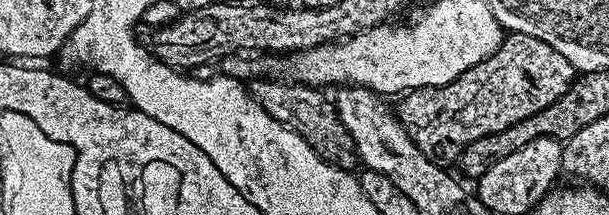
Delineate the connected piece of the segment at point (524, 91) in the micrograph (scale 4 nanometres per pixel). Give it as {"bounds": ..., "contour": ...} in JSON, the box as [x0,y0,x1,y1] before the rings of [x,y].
{"bounds":[396,33,575,165],"contour":[[[510,33],[498,51],[460,73],[450,84],[416,88],[403,94],[397,100],[396,114],[424,157],[433,163],[450,165],[472,141],[500,133],[540,113],[540,109],[548,109],[552,101],[574,84],[575,78],[574,67],[564,53],[556,53],[556,49],[540,41],[540,37]]]}

